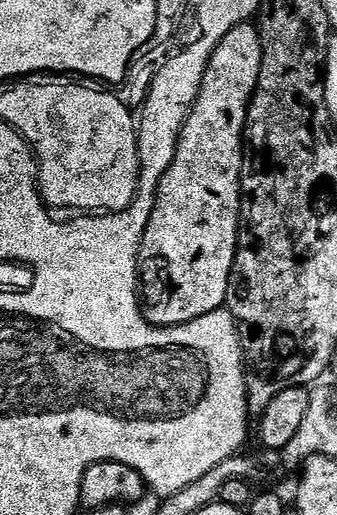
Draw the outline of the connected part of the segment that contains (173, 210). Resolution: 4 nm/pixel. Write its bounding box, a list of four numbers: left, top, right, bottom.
[138,21,262,326]

